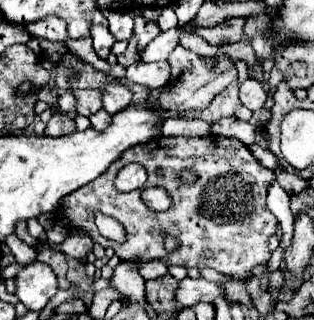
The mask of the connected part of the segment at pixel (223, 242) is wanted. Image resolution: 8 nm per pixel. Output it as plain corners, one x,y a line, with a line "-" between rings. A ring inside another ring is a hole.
214,136
214,152
196,156
196,158
178,158
172,156
166,148
166,138
154,138
146,144
138,144
122,154
116,162
108,166
108,170
98,176
94,182
74,190
66,202
62,202
62,210
68,214
68,224
72,230
86,230
94,242
104,248
114,248
116,256
130,262
148,262
148,260
166,260
166,264
180,264
184,268
214,268
222,274
236,274
248,278
248,272
270,260
268,238
276,234
278,220
266,208
266,192
270,182
274,182
274,174
264,168
236,138
-
222,154
222,156
214,156
-
128,162
138,162
146,168
148,180
142,188
132,192
118,192
114,188
116,172
126,166
-
182,168
202,170
198,174
198,182
192,186
180,186
176,176
-
150,186
164,186
172,198
172,206
164,212
150,210
144,200
142,192
-
100,210
106,216
116,218
124,230
126,240
122,244
100,236
94,224
94,212
-
166,236
174,236
180,240
180,246
168,254
164,250

